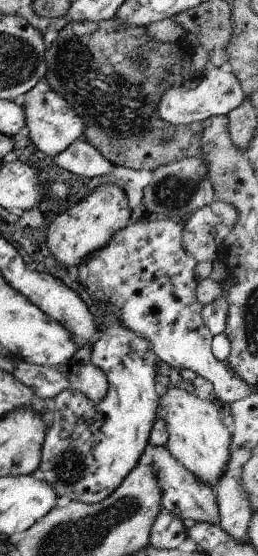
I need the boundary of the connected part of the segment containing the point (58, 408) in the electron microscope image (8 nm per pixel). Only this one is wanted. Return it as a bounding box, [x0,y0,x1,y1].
[29,310,157,504]

